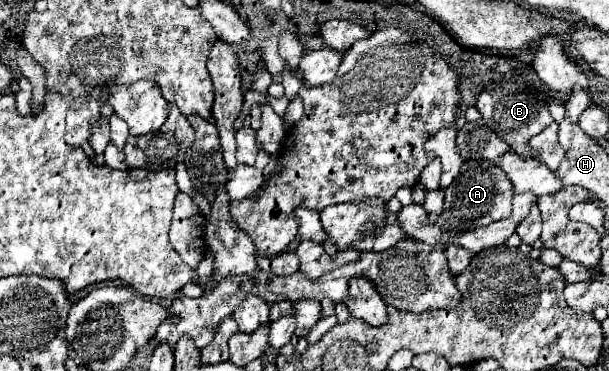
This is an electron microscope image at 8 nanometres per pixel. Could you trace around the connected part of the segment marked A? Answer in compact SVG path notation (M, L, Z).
M469 161L461 167L461 173L445 191L445 205L439 217L439 225L447 233L473 231L475 227L487 227L493 221L507 219L511 215L513 189L509 179L491 161Z

